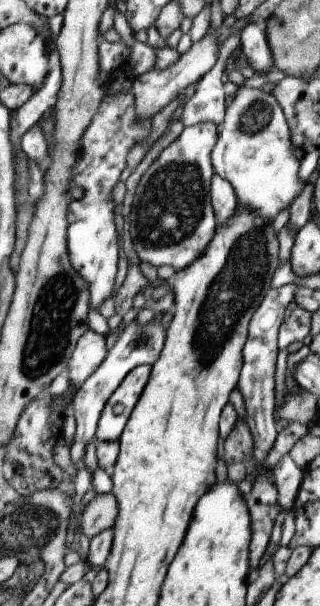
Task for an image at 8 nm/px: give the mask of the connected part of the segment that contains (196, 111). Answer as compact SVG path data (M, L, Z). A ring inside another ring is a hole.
M240 31L224 38L219 47L216 63L197 82L192 96L184 102L180 118L182 126L212 122L219 127L224 115L224 92L220 77L226 66L226 60L239 45Z

